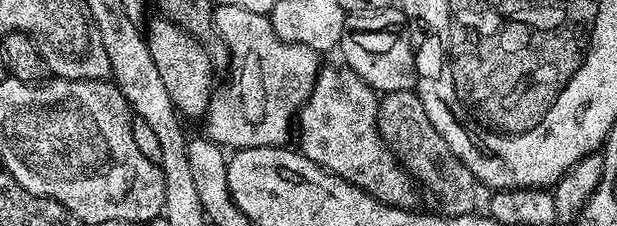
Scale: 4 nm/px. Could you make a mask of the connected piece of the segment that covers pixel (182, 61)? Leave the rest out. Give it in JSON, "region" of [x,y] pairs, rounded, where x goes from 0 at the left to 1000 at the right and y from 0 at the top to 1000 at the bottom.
{"region":[[[258,80],[241,84],[237,106],[237,173],[243,257],[250,257],[250,296],[269,376],[269,416],[276,416],[279,465],[285,473],[293,518],[329,518],[337,491],[337,456],[347,403],[344,376],[345,252],[339,217],[326,181],[306,150],[298,124],[290,124],[280,88]]]}

